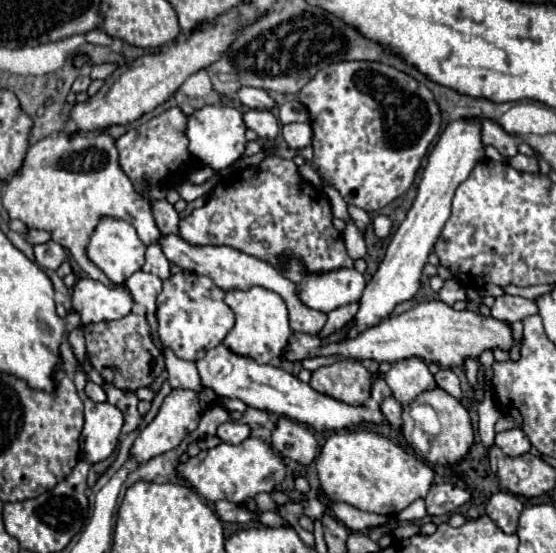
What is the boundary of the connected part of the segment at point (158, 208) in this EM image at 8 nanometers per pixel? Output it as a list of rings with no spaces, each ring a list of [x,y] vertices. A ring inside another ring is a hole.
[[[160,200],[160,202],[152,202],[152,212],[154,212],[154,220],[160,228],[160,232],[164,236],[168,234],[178,234],[178,222],[180,222],[180,216],[178,212],[174,210],[174,206],[170,208],[170,204],[166,200]]]

